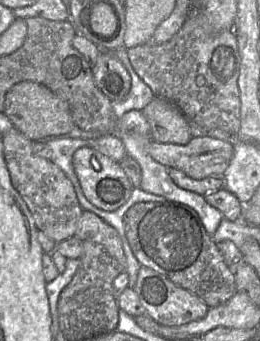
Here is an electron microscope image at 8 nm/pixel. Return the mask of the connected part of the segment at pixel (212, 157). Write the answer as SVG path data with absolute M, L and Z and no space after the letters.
M193 137L185 145L159 143L149 140L147 151L158 163L168 167L177 168L189 177L200 180L213 175L223 175L228 168L234 154L233 145L230 142L212 137Z

